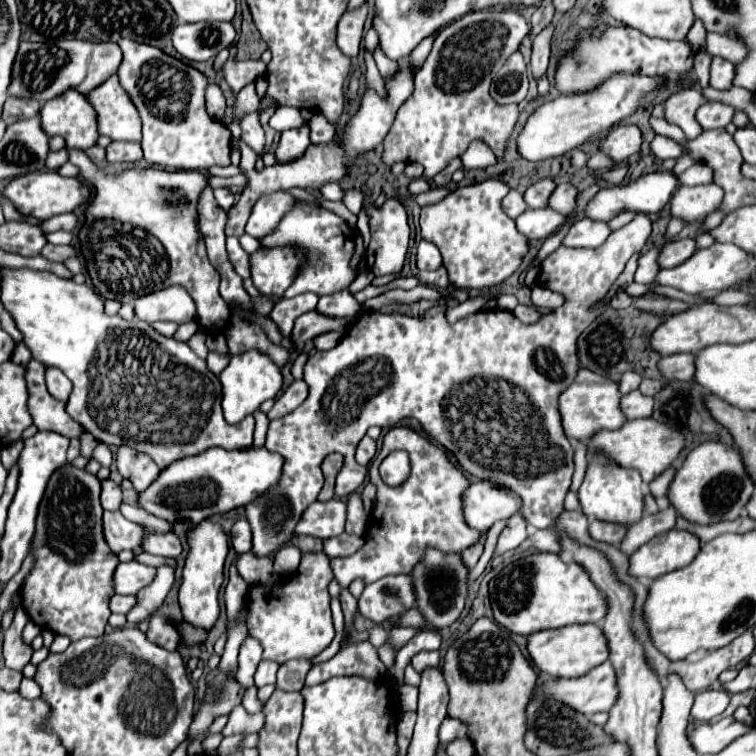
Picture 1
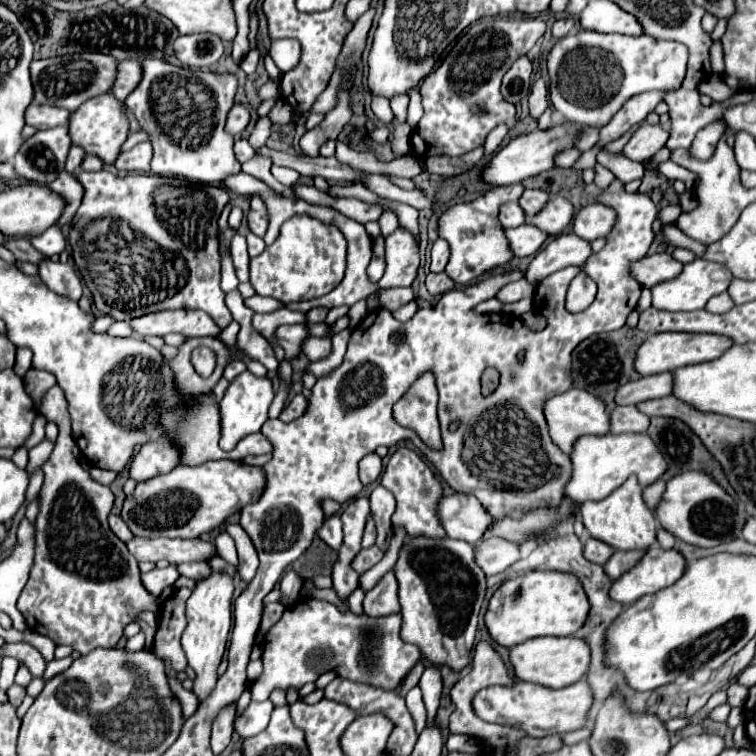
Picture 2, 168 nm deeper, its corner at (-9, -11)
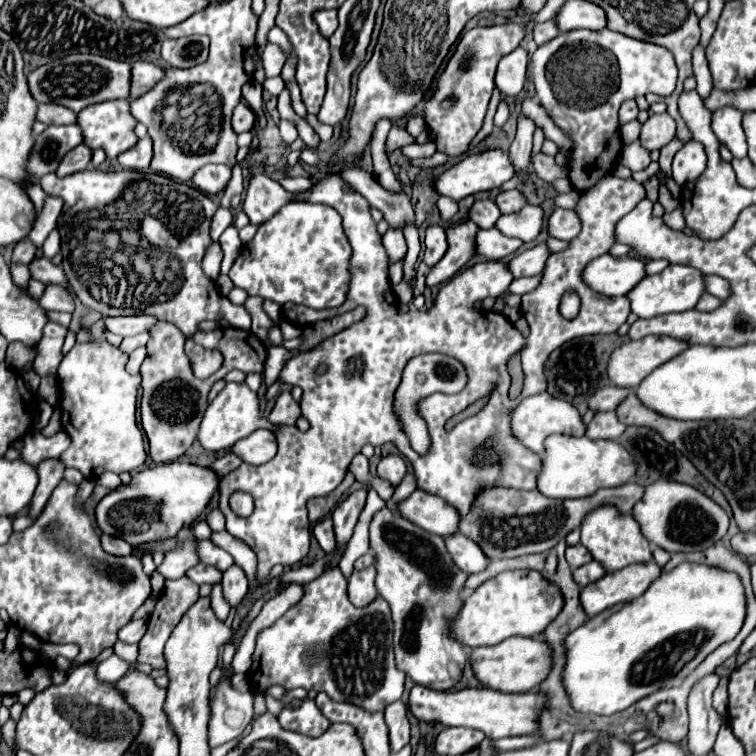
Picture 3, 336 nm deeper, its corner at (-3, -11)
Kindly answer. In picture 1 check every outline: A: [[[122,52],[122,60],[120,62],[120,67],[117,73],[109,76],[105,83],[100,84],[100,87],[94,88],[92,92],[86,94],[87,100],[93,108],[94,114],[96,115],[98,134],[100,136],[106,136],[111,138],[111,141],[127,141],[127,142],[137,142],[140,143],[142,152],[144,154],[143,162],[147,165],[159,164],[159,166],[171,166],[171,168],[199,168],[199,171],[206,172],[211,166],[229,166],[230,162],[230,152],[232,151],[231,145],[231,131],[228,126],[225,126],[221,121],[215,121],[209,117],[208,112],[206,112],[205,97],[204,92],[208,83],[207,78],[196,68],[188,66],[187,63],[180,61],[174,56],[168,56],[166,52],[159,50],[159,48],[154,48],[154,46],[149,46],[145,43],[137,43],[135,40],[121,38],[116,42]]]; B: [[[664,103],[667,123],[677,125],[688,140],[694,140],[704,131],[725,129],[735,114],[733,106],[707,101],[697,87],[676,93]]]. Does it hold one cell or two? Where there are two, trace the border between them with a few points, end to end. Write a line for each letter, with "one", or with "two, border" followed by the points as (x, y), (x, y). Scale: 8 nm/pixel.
A: two, border (117, 73), (118, 82), (128, 93), (138, 112), (141, 123), (140, 142)
B: two, border (708, 101), (695, 112), (694, 116), (704, 130)

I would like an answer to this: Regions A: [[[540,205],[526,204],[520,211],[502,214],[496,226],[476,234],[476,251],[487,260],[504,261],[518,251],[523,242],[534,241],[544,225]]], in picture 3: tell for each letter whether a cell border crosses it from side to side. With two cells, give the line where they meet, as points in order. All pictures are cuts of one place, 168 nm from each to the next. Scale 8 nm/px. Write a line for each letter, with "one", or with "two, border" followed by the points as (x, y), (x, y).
A: two, border (494, 226), (507, 236), (516, 236), (523, 241)

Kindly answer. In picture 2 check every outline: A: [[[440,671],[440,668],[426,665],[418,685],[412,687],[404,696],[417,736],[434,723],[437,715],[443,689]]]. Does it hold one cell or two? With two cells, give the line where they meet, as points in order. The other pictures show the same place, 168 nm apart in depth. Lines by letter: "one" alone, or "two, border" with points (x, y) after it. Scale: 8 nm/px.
A: two, border (417, 685), (421, 691), (422, 702), (425, 708), (425, 727)

